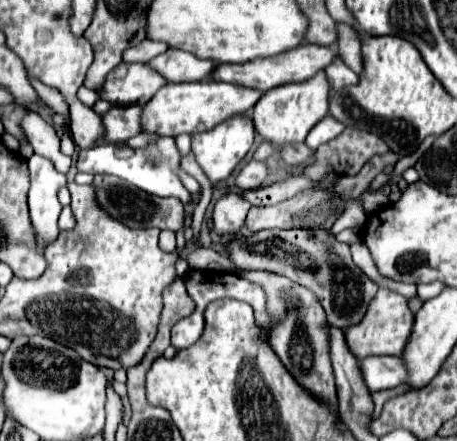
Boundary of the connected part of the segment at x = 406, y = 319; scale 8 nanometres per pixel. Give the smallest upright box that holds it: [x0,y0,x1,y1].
[345,287,415,359]

